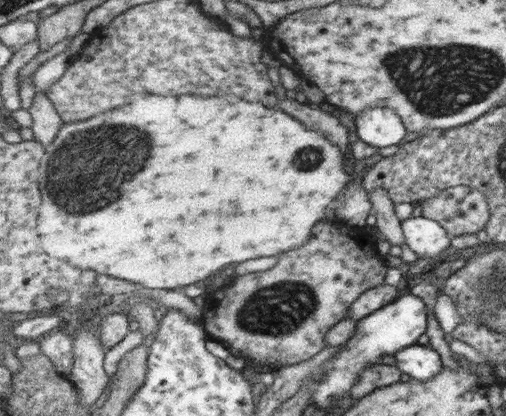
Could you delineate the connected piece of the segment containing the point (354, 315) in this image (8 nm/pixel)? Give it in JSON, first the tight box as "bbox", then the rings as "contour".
{"bbox":[346,284,396,321],"contour":[[[387,284],[373,287],[365,291],[351,305],[346,319],[352,321],[360,321],[367,315],[382,309],[384,305],[392,303],[396,299],[396,286],[388,286]]]}

